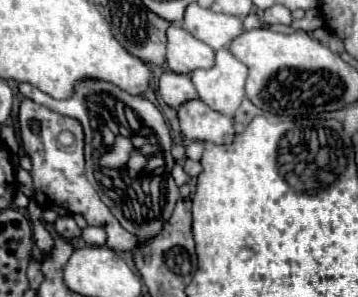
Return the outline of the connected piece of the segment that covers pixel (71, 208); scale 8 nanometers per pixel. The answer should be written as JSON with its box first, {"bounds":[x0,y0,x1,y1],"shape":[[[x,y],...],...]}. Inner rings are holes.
{"bounds":[20,98,140,252],"shape":[[[28,98],[22,100],[20,112],[20,138],[22,148],[26,156],[32,160],[32,180],[34,180],[34,198],[40,208],[54,210],[58,216],[70,216],[70,214],[82,214],[90,226],[104,226],[108,234],[108,248],[114,252],[130,252],[140,242],[138,236],[126,232],[120,222],[114,218],[110,208],[100,200],[94,186],[86,180],[86,168],[84,168],[84,130],[82,124],[74,118],[62,116],[58,112],[52,112],[50,108],[36,104]],[[70,130],[76,136],[74,148],[64,148],[58,144],[58,134]]]}

